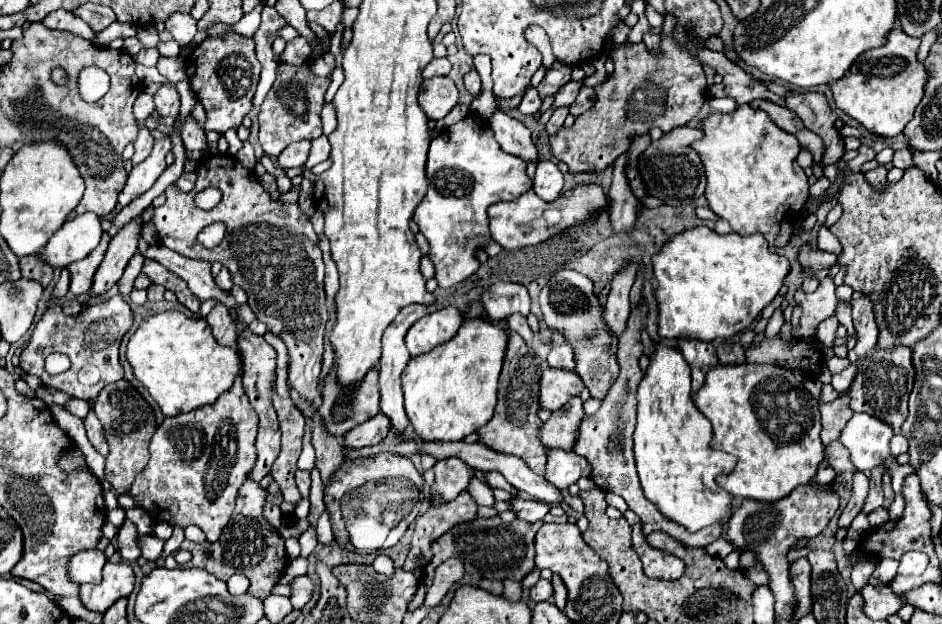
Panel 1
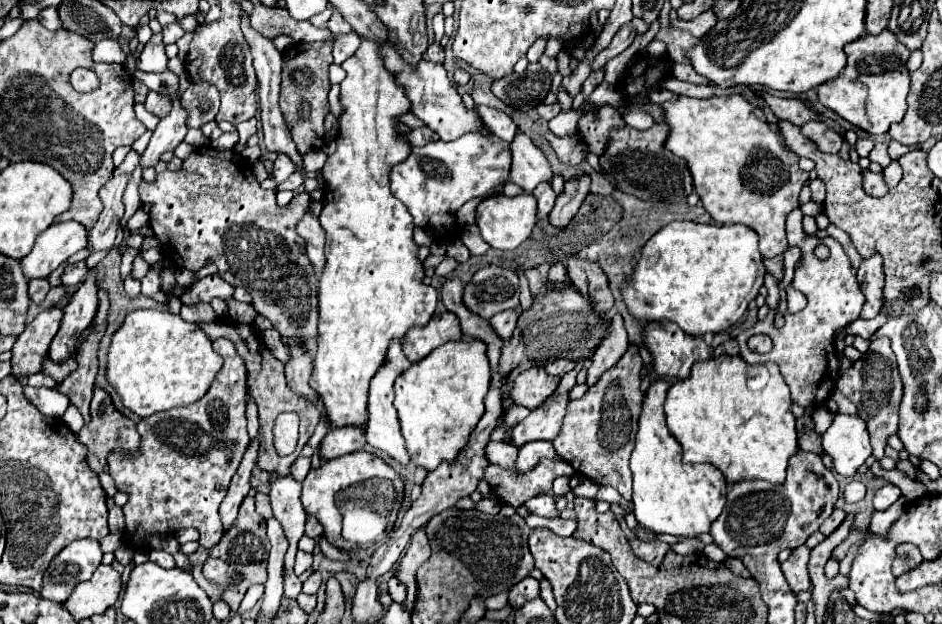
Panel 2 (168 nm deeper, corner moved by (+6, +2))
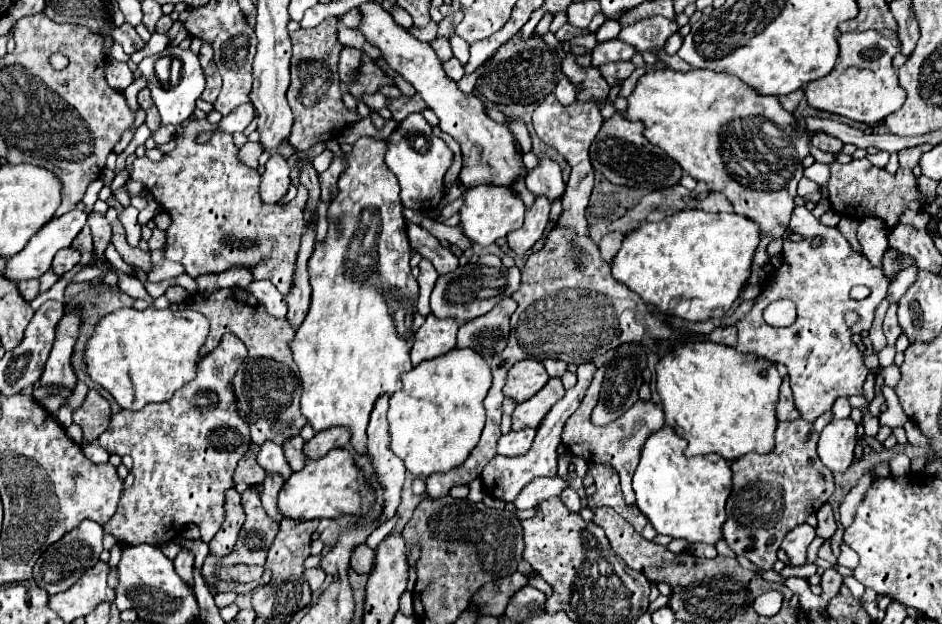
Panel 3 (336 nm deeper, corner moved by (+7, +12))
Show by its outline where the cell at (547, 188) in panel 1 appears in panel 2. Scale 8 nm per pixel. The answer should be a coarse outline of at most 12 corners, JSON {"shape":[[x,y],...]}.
{"shape":[[548,183],[534,189],[538,219],[546,219],[554,207],[556,193]]}

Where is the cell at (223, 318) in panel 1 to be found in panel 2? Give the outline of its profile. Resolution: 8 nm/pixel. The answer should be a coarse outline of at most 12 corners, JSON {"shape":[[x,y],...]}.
{"shape":[[246,367],[192,405],[142,419],[140,453],[108,457],[128,491],[124,541],[224,529],[218,507],[250,437]]}

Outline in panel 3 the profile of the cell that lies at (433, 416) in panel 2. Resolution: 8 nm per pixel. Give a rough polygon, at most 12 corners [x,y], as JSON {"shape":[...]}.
{"shape":[[453,349],[401,375],[391,451],[427,477],[481,437],[491,369]]}

